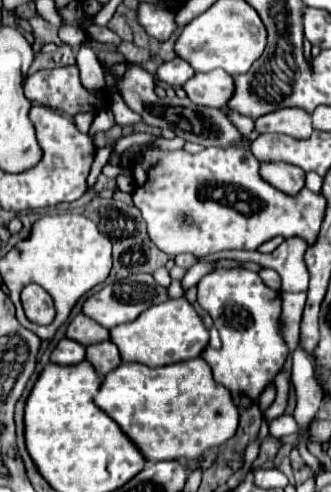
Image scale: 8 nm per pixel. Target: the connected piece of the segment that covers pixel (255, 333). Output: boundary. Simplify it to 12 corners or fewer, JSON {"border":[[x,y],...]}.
{"border":[[252,270],[198,282],[222,350],[202,354],[234,398],[258,398],[290,354],[280,292]]}

